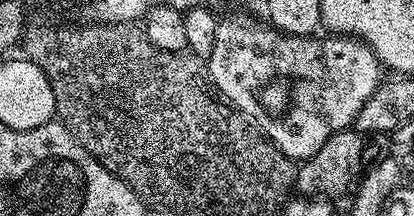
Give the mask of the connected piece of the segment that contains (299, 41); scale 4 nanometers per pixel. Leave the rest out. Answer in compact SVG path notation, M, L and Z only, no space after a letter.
M226 17L220 19L218 33L214 37L214 53L210 53L206 61L208 77L217 92L246 116L254 107L256 97L264 95L266 77L284 73L308 79L312 87L308 83L306 87L298 89L298 99L296 103L290 101L282 123L270 123L268 128L262 125L262 121L256 123L256 126L276 144L276 148L286 153L286 157L303 161L314 157L314 153L318 153L318 149L322 149L322 145L326 145L326 141L330 141L334 133L349 130L355 124L362 105L366 105L366 101L370 101L372 94L380 88L382 64L368 44L361 39L353 39L350 35L329 34L328 39L316 39L317 37L312 35L286 35L271 25L261 23L247 23L244 19L226 19Z

